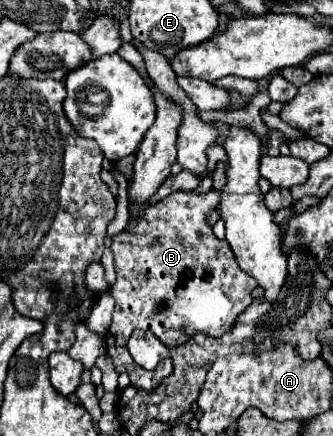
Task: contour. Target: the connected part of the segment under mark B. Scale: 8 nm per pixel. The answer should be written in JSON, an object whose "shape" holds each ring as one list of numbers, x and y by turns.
{"shape":[[176,191,156,205,150,205,144,209,140,219,134,219,128,223,128,227,112,237,112,253,114,253,114,265,116,265,116,283,110,289,110,293,116,299,114,319,106,333,106,353,112,357,114,367,118,373,128,373,134,387,140,389,154,389,162,383,164,377,172,375,172,361,160,361,156,369,146,371,138,367,126,349,126,341,136,329,148,329,156,333,160,341,168,347,176,347,186,343,194,333,206,333,212,337,224,335,236,321,236,317,252,303,252,291,258,287,256,279,252,275,240,271,236,267,236,259,232,255,232,249,226,241,218,241,212,233,212,227,206,223,206,215,216,209,216,203,220,201,218,191,210,191,206,195,194,195,192,191]]}

